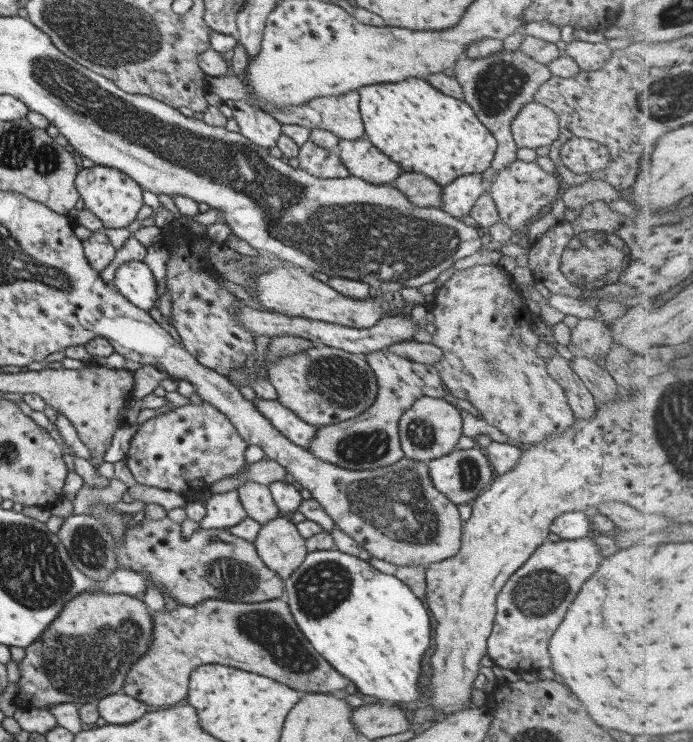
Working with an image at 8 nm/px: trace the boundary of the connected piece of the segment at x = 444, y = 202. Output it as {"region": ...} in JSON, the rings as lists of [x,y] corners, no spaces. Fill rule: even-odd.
{"region":[[[481,173],[454,178],[441,191],[439,209],[457,219],[469,216],[469,210],[477,197],[483,192],[488,192],[490,186],[491,182],[482,178]]]}

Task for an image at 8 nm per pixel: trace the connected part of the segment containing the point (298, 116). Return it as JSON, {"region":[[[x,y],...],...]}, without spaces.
{"region":[[[352,90],[337,96],[320,96],[307,100],[305,104],[293,104],[284,108],[263,106],[261,110],[270,114],[280,125],[298,124],[308,129],[323,129],[343,140],[357,140],[364,138],[364,128],[358,111],[358,92]]]}

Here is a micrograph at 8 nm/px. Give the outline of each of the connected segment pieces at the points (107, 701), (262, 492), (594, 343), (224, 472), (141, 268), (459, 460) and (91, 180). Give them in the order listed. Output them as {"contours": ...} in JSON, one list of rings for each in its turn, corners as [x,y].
{"contours":[[[[119,692],[98,700],[96,709],[107,724],[127,724],[140,719],[147,712],[147,705]]],[[[247,481],[237,488],[237,494],[246,516],[260,525],[279,516],[268,486]]],[[[599,318],[579,319],[570,329],[570,343],[574,346],[574,353],[588,359],[607,355],[613,347],[610,338],[607,324]]],[[[207,402],[185,404],[171,412],[155,416],[141,423],[129,440],[124,459],[125,466],[136,483],[165,491],[183,491],[194,488],[198,482],[237,477],[247,466],[243,452],[247,442],[235,431],[229,420]]],[[[141,261],[123,262],[115,268],[113,286],[133,306],[148,311],[157,300],[157,283],[147,265]]],[[[477,445],[467,450],[453,449],[445,456],[427,462],[428,478],[433,489],[445,494],[453,504],[470,503],[485,491],[495,477],[495,473],[481,448]]],[[[93,165],[77,171],[75,190],[83,200],[84,208],[94,214],[104,228],[123,228],[136,220],[137,212],[143,204],[140,186],[130,176],[117,169]]]]}

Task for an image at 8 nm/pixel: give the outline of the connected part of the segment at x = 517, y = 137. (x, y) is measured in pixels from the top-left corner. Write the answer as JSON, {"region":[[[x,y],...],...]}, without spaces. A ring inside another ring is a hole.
{"region":[[[534,100],[524,104],[511,119],[510,133],[517,148],[551,145],[560,131],[559,118],[550,108]]]}

